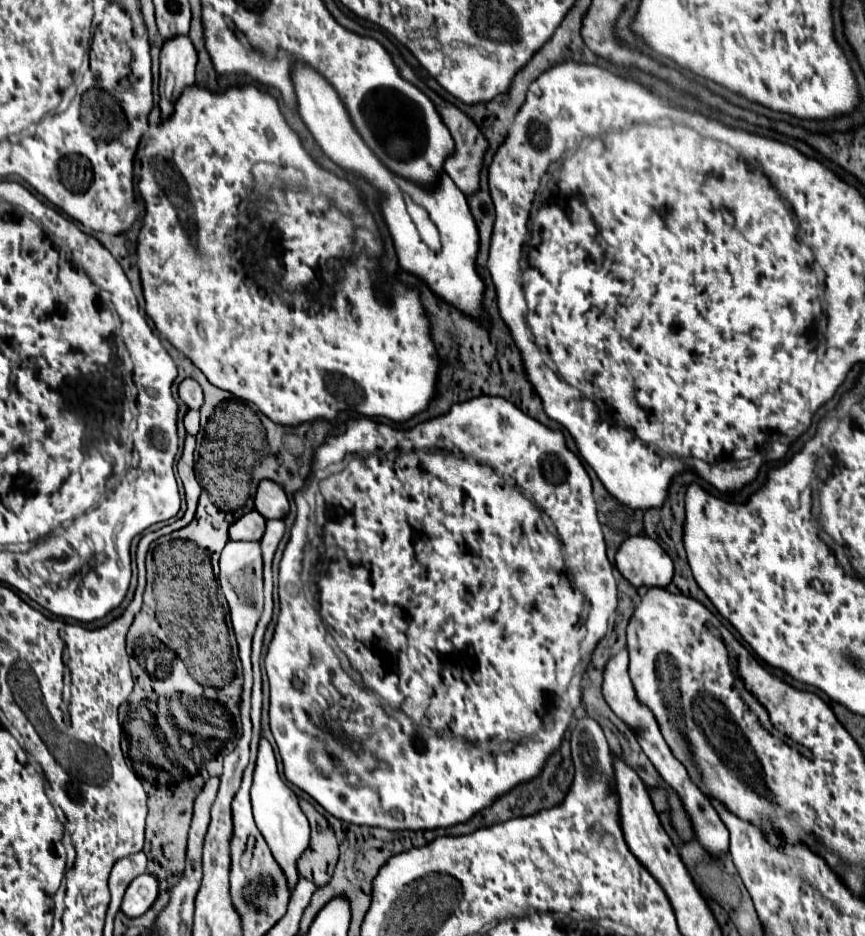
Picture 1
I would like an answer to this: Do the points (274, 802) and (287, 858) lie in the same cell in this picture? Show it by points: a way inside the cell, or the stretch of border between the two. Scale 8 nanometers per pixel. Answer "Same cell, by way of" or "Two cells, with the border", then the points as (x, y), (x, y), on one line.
Same cell, by way of (288, 823)

